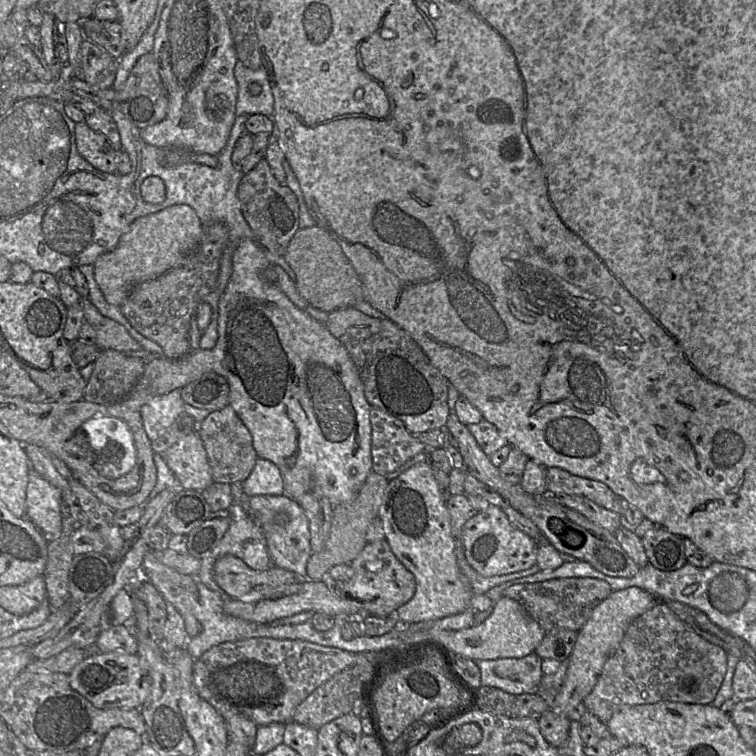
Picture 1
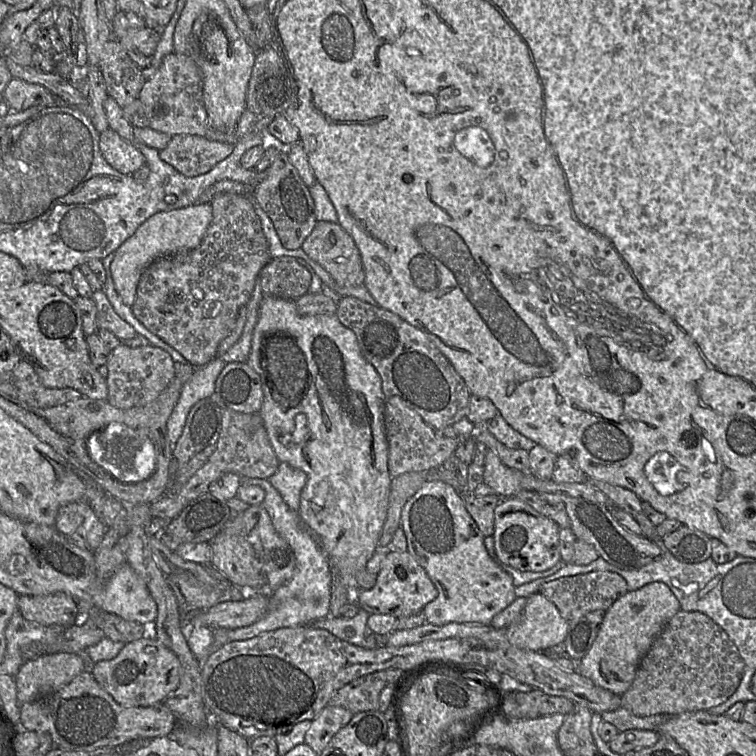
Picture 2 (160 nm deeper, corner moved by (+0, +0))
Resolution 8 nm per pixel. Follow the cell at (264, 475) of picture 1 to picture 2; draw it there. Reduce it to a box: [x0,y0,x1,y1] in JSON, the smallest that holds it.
[267,462,307,511]

